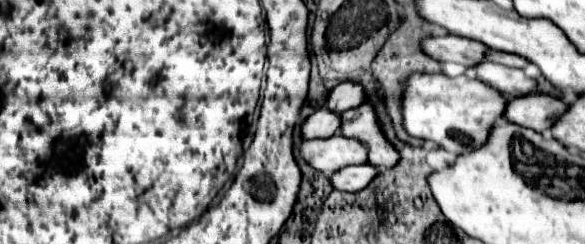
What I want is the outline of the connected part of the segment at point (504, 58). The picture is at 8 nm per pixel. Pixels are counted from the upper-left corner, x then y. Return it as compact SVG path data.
M489 51L487 61L495 61L505 67L517 67L517 69L525 69L529 65L527 59L523 59L519 55L511 55L511 53L501 53L501 51Z

